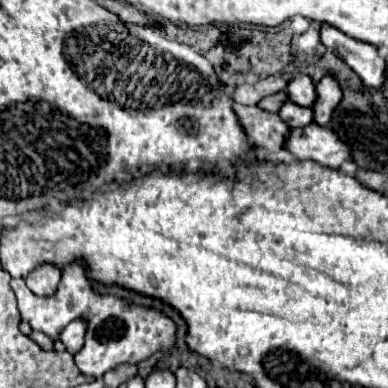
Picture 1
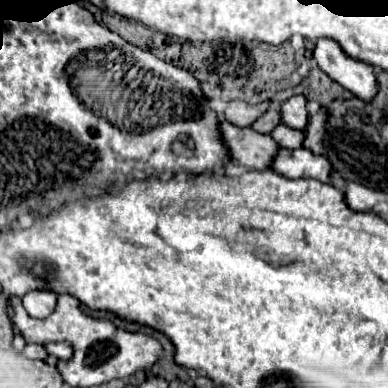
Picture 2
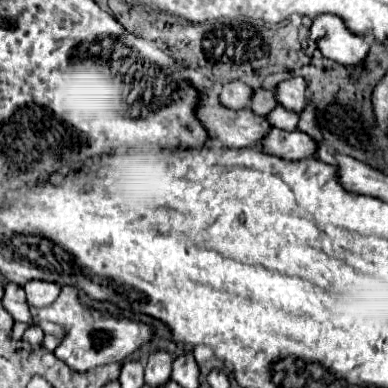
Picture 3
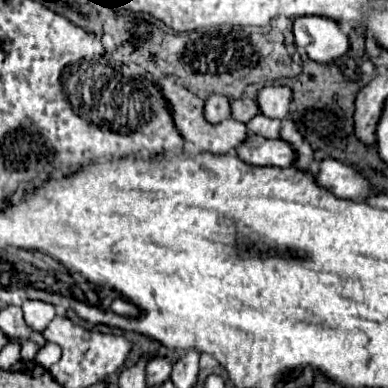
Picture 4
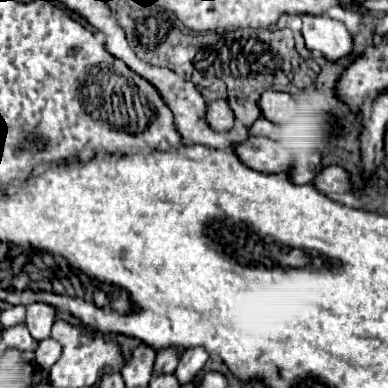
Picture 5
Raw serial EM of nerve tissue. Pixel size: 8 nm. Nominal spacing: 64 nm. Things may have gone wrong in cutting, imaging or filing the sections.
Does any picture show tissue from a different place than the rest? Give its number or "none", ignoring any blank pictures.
none

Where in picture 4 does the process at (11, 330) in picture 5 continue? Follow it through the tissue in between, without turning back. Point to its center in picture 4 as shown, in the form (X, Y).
(29, 349)

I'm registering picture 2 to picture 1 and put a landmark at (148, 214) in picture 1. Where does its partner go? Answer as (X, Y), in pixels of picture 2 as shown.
(145, 231)

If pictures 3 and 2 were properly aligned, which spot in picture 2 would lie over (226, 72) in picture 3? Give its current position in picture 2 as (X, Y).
(225, 91)

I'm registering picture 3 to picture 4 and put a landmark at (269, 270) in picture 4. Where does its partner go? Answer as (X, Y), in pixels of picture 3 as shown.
(273, 263)

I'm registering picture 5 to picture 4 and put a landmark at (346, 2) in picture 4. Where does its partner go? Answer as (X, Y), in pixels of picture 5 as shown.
(359, 7)

